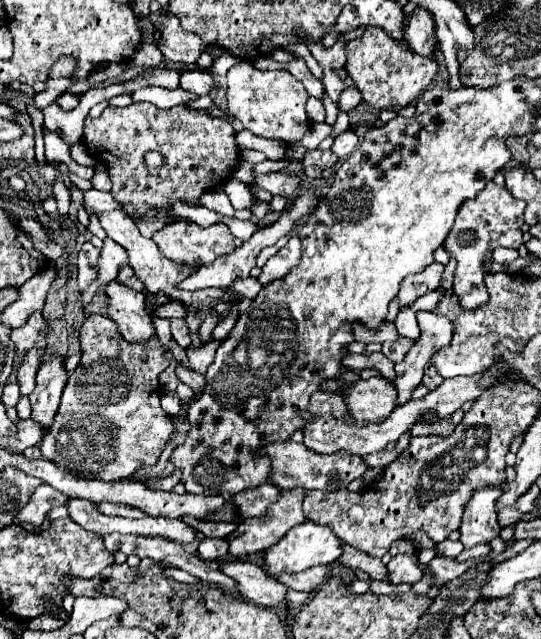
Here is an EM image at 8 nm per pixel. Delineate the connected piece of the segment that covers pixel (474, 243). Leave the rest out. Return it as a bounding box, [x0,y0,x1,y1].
[443,181,525,309]

